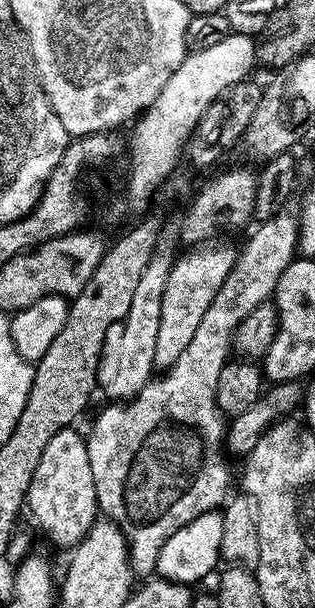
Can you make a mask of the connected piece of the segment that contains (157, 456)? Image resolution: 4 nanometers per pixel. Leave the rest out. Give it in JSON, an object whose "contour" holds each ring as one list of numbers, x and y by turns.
{"contour":[[284,209,271,219,262,220,258,224,259,228,252,233,247,239,247,244,242,248,238,248,235,264,229,273,229,277,225,277,225,285,221,285,221,289,217,289,217,297,213,297,213,305,209,305,209,310,205,312,205,317,201,317,201,325,197,325,197,333,193,337,193,341,189,341,189,346,185,349,185,353,181,353,181,357,177,357,177,361,173,366,166,368,160,377,152,378,150,383,146,383,132,399,126,400,122,405,107,405,103,412,95,419,95,424,91,427,91,435,86,436,87,452,89,453,89,465,93,469,93,481,97,489,97,501,99,502,99,510,111,522,118,524,122,529,123,535,127,539,128,555,131,558,132,566,137,567,144,575,154,572,157,557,160,556,161,546,173,536,179,528,184,528,197,517,201,517,205,513,214,511,224,506,225,500,228,498,231,487,231,467,227,464,228,456,225,454,225,416,219,410,217,401,215,400,215,390,217,389,217,377,221,377,221,369,229,362,229,356,233,351,233,336,237,325,241,321,245,321,245,317,249,313,253,313,253,309,257,309,257,305,268,302,274,296,277,277,281,277,281,273,296,258,297,248,299,246,299,217,294,210]]}

